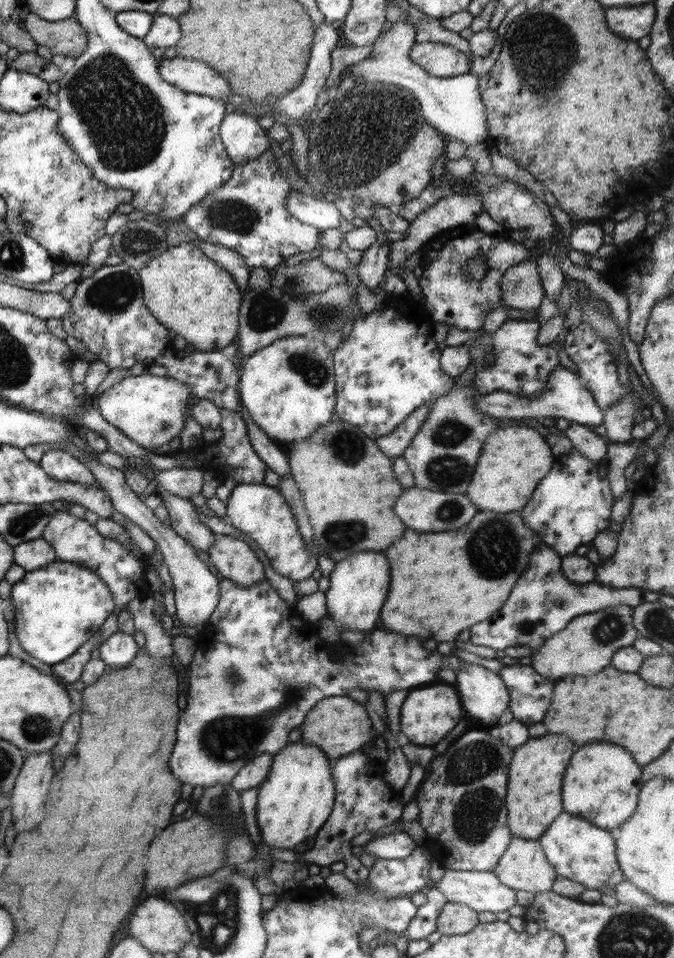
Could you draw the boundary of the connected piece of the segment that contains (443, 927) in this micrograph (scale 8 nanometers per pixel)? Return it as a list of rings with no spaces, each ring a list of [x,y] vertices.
[[[447,902],[437,920],[437,932],[446,936],[466,934],[479,923],[478,913],[469,906]]]

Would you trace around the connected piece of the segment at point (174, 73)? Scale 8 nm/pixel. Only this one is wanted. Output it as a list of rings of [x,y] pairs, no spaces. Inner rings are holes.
[[[164,56],[159,61],[159,73],[167,83],[175,84],[184,92],[209,96],[216,100],[224,100],[233,94],[233,88],[226,78],[198,60],[179,57],[170,60]]]

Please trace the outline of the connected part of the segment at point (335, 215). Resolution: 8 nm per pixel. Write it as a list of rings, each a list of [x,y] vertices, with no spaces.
[[[291,190],[286,199],[288,212],[304,224],[309,224],[322,231],[337,229],[344,217],[334,203],[314,198],[312,194],[304,194]]]

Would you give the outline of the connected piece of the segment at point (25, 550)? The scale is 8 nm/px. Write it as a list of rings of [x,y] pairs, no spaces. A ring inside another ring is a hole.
[[[40,537],[18,544],[18,552],[14,552],[13,557],[13,561],[18,566],[32,572],[32,570],[44,568],[47,564],[54,562],[57,555],[53,545]]]

